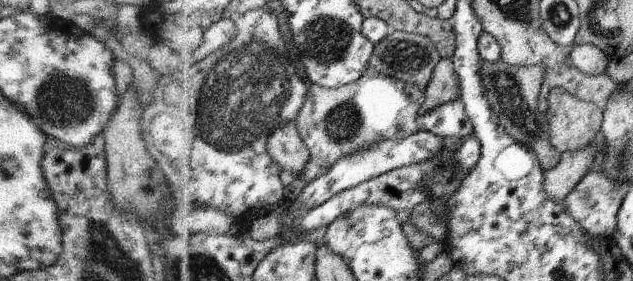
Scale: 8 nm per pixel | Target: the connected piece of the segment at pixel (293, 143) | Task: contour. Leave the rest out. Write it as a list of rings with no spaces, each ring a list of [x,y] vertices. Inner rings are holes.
[[[288,121],[271,134],[269,151],[283,170],[292,171],[296,178],[301,178],[311,159],[310,149],[300,134],[297,121]]]

